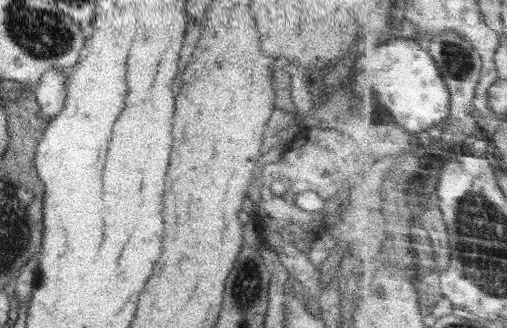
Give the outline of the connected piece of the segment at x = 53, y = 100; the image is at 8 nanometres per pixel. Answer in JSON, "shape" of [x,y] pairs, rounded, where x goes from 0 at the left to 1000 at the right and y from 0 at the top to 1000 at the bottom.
{"shape":[[[99,207],[69,259],[71,271],[63,284],[75,317],[73,357],[85,372],[101,372],[126,326],[132,290],[126,247],[132,220]]]}

